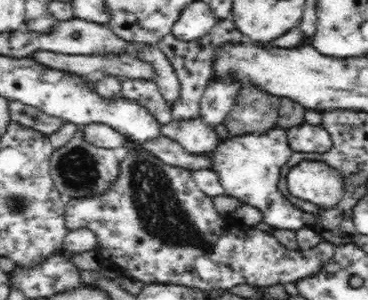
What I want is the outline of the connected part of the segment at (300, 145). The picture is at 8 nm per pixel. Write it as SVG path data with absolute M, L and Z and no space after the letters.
M302 124L288 130L289 146L293 152L325 153L333 146L329 131L322 125Z

